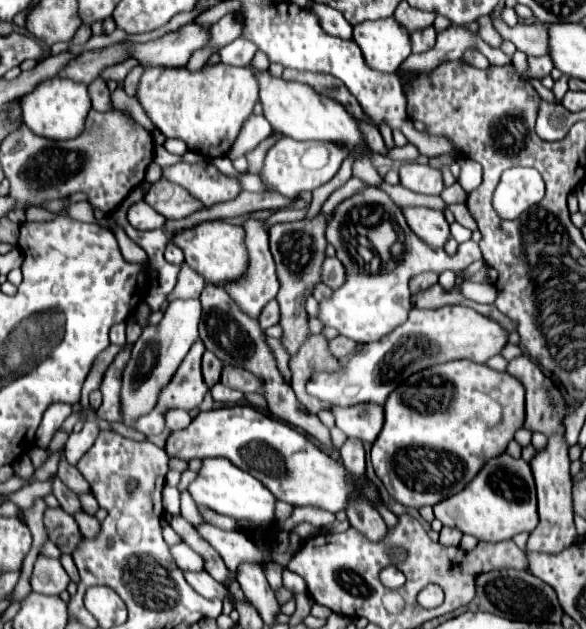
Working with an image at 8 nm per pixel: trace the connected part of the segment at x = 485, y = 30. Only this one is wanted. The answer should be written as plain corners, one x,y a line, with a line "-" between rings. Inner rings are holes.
480,16
480,18
476,20
476,24
478,24
478,34
480,34
480,38
486,40
490,46
500,48
502,38
500,38
500,34
494,30
494,26
492,26
492,22
490,22
490,16

